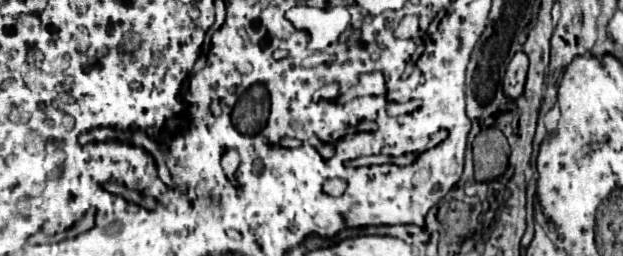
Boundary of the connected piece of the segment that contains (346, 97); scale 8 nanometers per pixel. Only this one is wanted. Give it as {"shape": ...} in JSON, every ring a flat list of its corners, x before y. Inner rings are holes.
{"shape":[[374,72,361,75,359,83,355,86,351,86,346,93,342,94,339,101,346,101,347,103,356,97,366,95,385,96,385,94,384,76,380,72]]}

